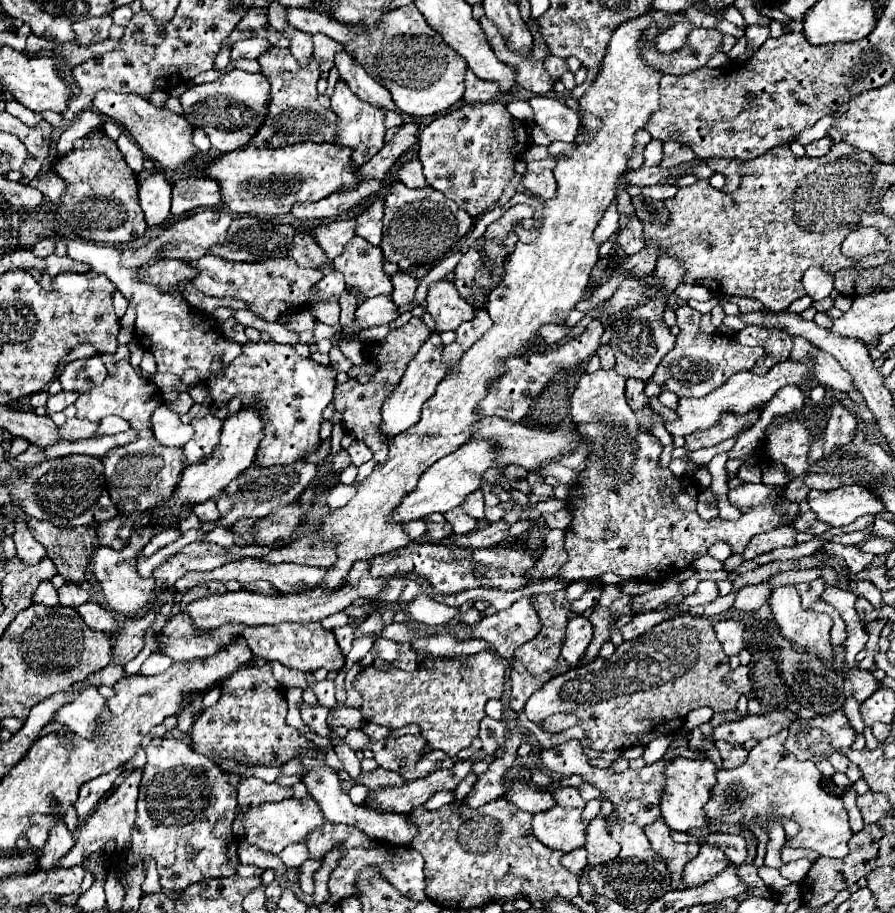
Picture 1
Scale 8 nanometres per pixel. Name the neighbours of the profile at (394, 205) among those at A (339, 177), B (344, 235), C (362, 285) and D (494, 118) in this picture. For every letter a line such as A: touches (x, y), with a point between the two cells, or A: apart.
A: apart
B: apart
C: touches (382, 253)
D: touches (453, 201)

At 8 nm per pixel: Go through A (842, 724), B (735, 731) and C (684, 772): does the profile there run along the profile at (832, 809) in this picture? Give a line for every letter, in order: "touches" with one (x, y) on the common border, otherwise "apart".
A: touches (793, 754)
B: touches (774, 735)
C: touches (709, 798)

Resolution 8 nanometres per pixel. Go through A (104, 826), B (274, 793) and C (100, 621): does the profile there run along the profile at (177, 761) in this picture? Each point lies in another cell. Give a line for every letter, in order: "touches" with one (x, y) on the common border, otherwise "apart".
A: touches (136, 807)
B: touches (236, 798)
C: apart

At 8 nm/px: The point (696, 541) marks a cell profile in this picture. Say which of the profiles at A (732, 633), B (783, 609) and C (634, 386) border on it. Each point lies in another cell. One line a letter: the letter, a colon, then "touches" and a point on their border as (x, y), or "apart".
A: apart
B: apart
C: touches (625, 397)

